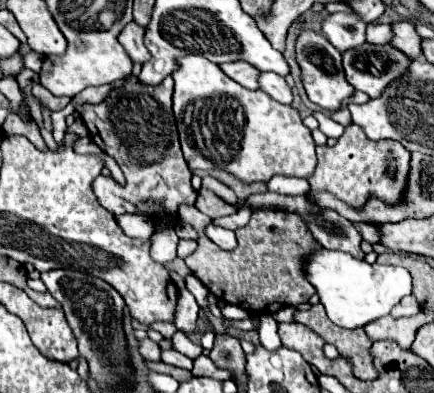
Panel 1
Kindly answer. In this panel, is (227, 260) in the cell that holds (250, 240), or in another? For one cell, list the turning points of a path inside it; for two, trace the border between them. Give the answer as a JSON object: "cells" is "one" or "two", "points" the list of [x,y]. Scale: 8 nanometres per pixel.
{"cells":"one","points":[[232,264]]}

